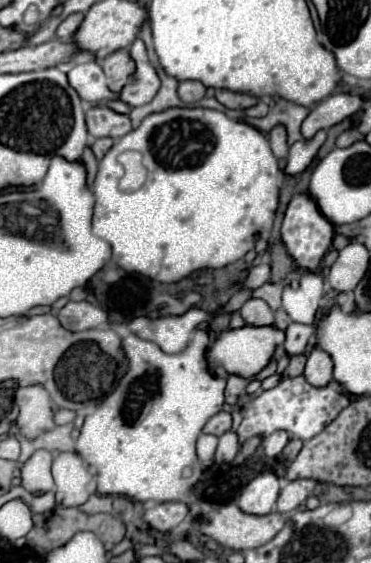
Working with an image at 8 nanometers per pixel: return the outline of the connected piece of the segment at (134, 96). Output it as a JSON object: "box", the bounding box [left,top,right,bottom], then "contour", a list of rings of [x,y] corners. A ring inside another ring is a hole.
{"box":[118,39,160,107],"contour":[[[136,39],[130,49],[128,49],[136,69],[130,75],[130,81],[124,85],[124,89],[118,93],[118,99],[122,103],[126,103],[128,107],[138,107],[138,105],[146,105],[152,101],[152,97],[156,95],[156,91],[160,89],[160,79],[156,75],[156,69],[150,65],[148,55],[146,55],[146,47],[142,43],[142,39]]]}

